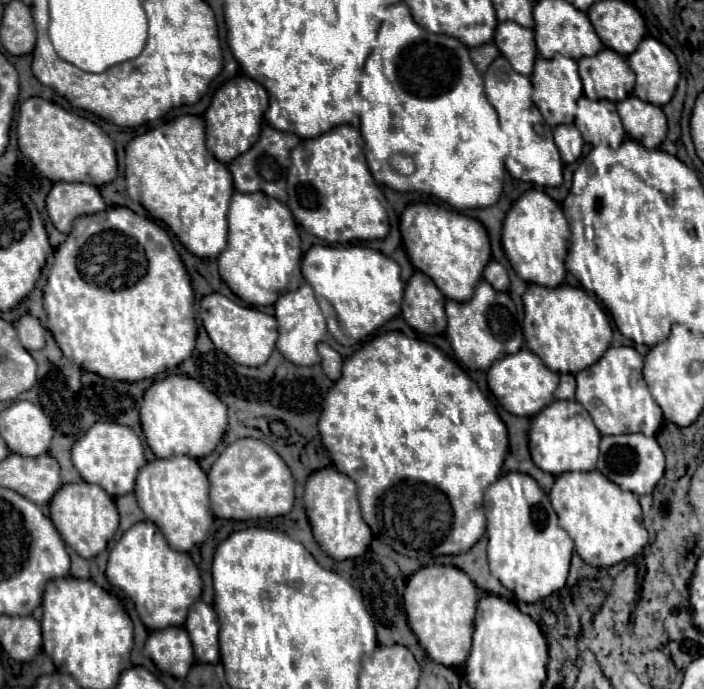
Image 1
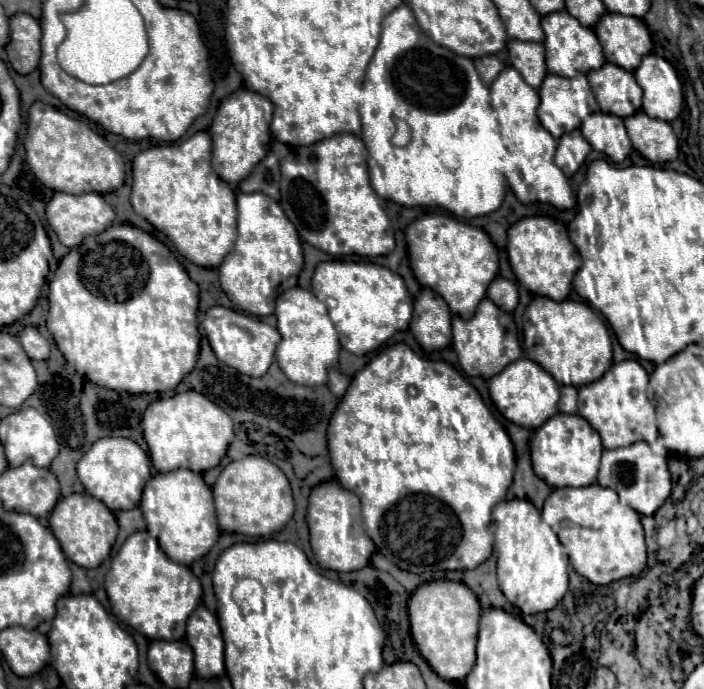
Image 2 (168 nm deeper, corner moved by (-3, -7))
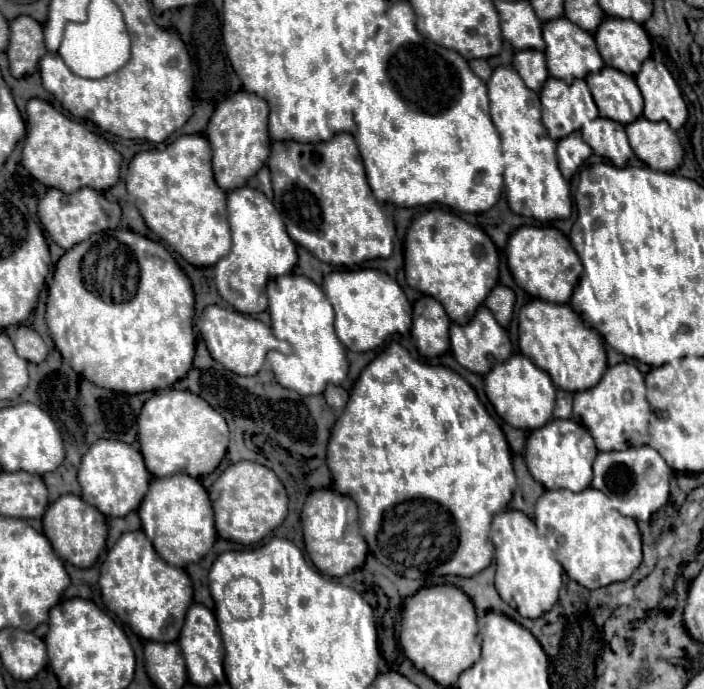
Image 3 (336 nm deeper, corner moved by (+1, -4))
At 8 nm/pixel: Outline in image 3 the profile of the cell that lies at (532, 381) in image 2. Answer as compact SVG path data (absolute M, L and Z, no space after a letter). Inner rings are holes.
M514 354L512 358L498 362L484 378L484 390L498 416L520 430L536 430L552 420L552 410L556 402L556 388L548 374L540 370L532 360L522 354Z

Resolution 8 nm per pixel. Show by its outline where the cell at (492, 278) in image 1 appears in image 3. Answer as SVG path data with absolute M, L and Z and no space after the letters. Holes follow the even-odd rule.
M498 284L496 290L492 290L492 294L488 294L488 302L484 302L484 304L494 314L494 318L500 322L500 326L508 328L512 310L514 310L514 292L510 288Z

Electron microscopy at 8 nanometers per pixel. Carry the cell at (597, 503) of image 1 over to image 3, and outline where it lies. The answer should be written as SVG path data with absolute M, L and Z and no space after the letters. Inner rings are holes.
M548 490L536 502L534 522L542 534L554 534L558 538L558 562L566 574L584 588L594 590L628 580L642 562L642 544L636 520L612 510L610 498L600 490Z

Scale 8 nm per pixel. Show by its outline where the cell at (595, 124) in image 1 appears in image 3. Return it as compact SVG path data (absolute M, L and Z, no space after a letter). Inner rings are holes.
M577 79L572 84L580 84L582 100L584 100L584 124L582 130L578 130L584 142L588 142L594 150L594 154L610 160L614 166L622 168L632 158L632 148L628 144L628 136L624 132L624 126L618 122L612 122L608 118L599 115L597 106L593 100L585 79Z

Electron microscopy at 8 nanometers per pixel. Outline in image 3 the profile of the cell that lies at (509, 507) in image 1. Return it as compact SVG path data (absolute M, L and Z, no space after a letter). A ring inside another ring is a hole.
M506 510L492 522L492 542L496 548L496 590L500 598L524 618L540 618L558 602L562 586L562 566L548 540L538 534L534 522L518 512Z

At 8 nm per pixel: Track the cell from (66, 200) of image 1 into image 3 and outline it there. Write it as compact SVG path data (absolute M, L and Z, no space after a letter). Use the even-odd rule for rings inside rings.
M50 188L46 192L46 196L38 202L38 218L44 226L44 230L64 250L70 250L76 242L82 242L84 238L88 238L100 230L118 228L120 216L122 216L120 206L116 202L108 202L104 198L104 194L100 194L98 190L92 190L92 188L80 188L72 194L64 194L62 190Z

